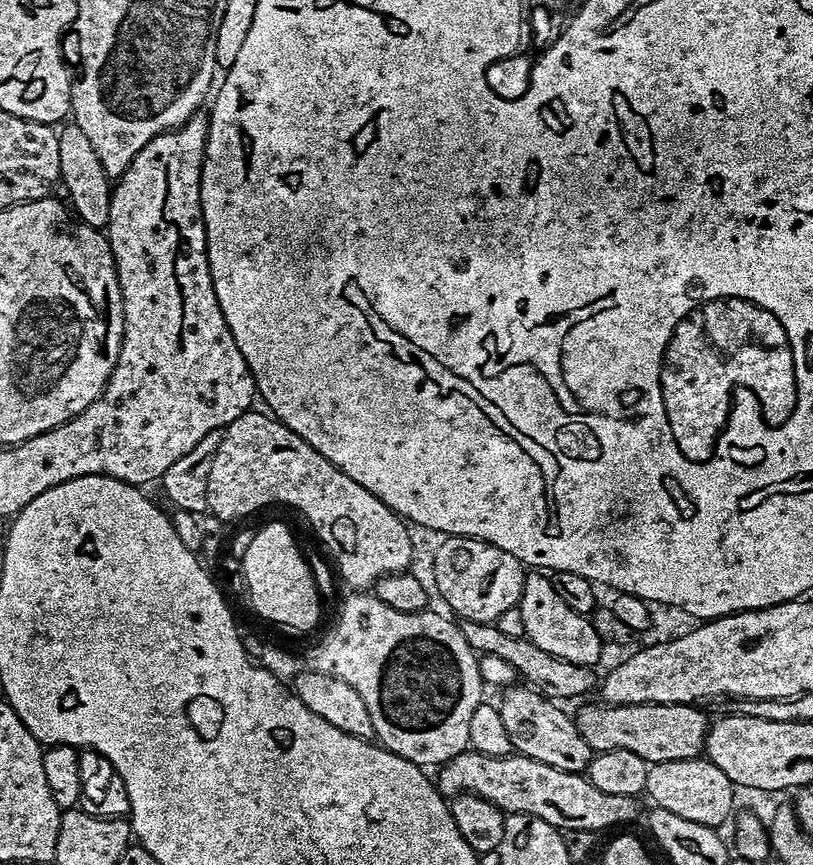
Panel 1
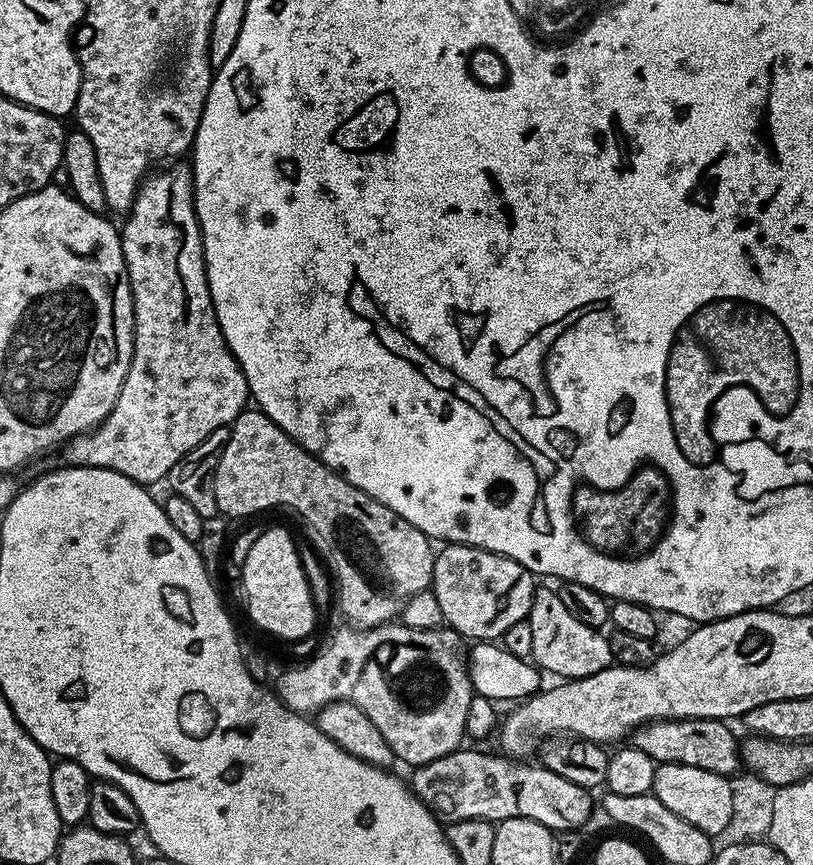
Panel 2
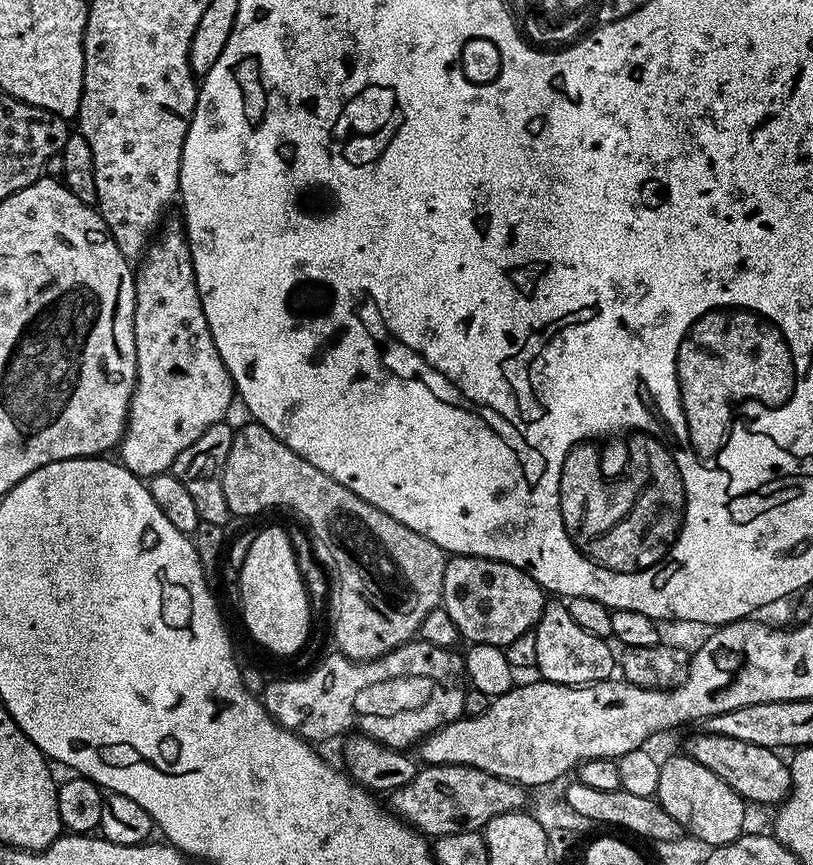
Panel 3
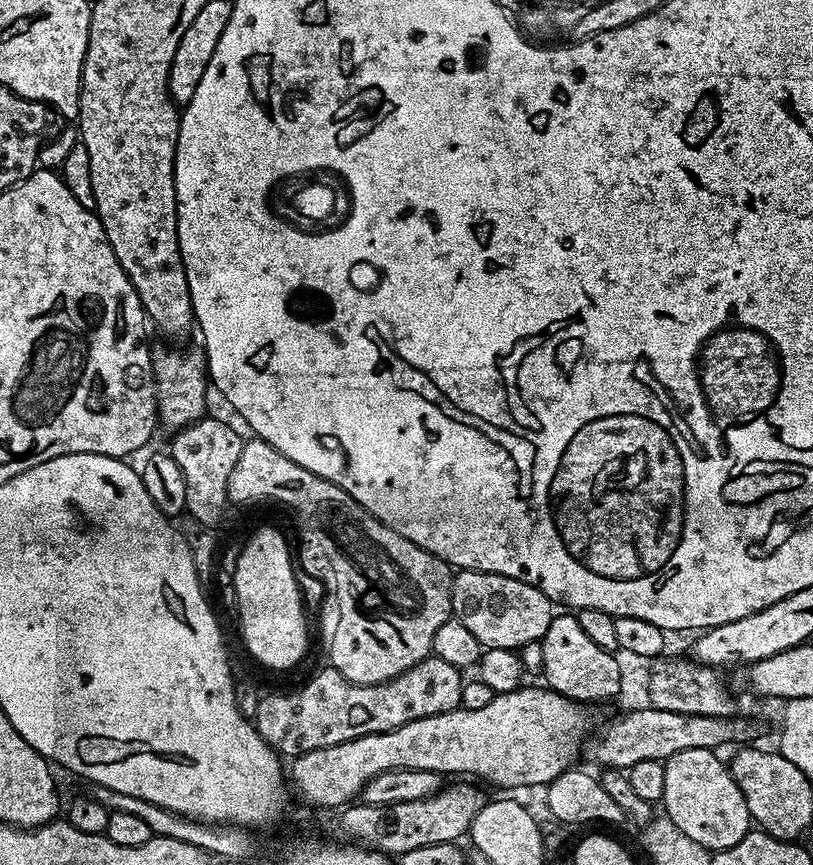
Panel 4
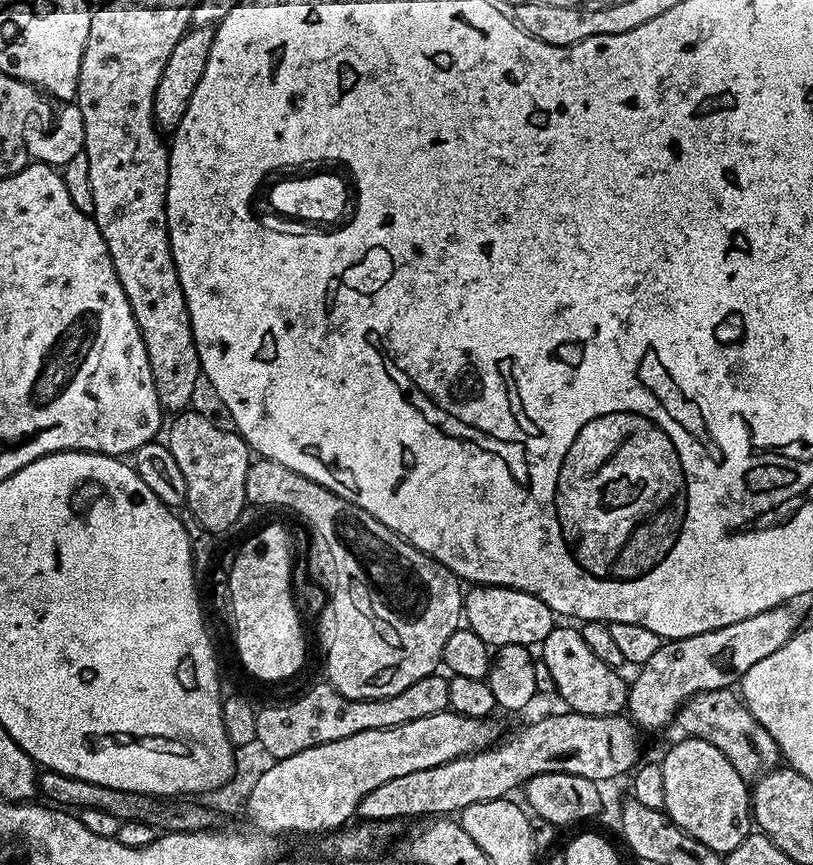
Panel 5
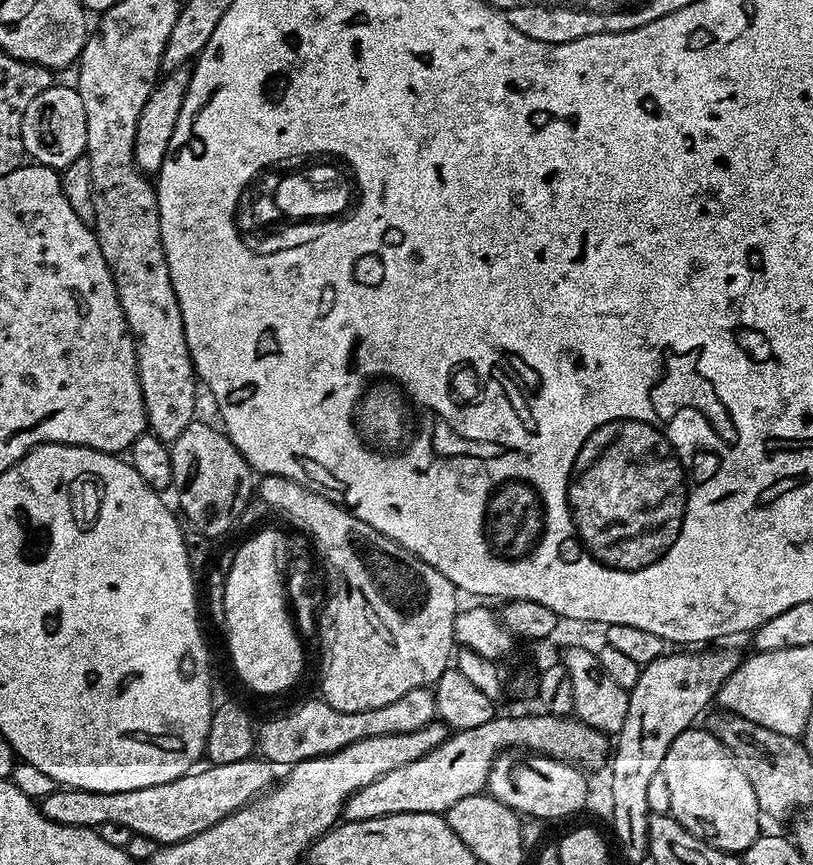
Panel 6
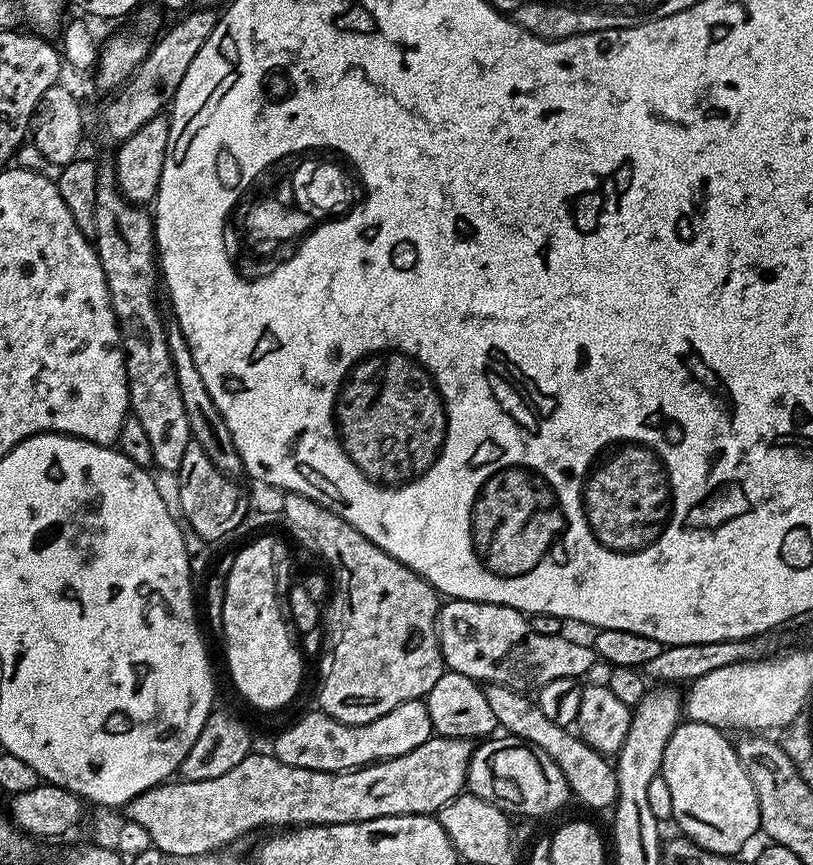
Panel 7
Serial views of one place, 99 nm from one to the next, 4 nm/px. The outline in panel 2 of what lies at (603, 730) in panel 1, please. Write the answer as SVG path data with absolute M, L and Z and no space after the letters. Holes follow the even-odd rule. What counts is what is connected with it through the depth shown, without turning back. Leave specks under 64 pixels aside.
M690 718L689 720L651 720L642 724L631 733L631 747L642 750L642 754L650 754L657 765L681 764L682 766L698 766L698 770L710 770L710 774L718 774L732 778L741 771L740 744L729 725L723 720L707 720L706 718Z

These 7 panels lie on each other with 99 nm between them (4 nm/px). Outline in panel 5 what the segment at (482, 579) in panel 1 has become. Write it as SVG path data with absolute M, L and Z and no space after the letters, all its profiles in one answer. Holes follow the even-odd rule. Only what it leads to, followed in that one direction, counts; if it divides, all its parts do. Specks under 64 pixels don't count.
M481 584L469 589L464 598L463 619L467 627L490 646L497 649L507 644L540 646L554 627L554 614L550 606L534 594L521 592L519 588L504 588L500 584Z

